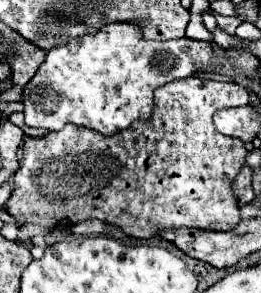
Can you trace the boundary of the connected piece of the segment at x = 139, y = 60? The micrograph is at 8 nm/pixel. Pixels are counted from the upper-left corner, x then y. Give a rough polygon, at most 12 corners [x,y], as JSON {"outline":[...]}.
{"outline":[[133,22],[47,52],[25,124],[111,136],[159,86],[217,74],[211,42]]}

